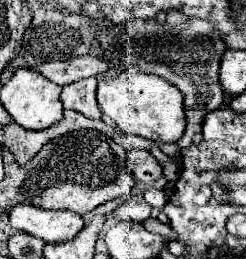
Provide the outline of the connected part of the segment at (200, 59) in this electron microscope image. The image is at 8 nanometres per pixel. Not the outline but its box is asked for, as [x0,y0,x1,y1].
[97,20,227,152]

